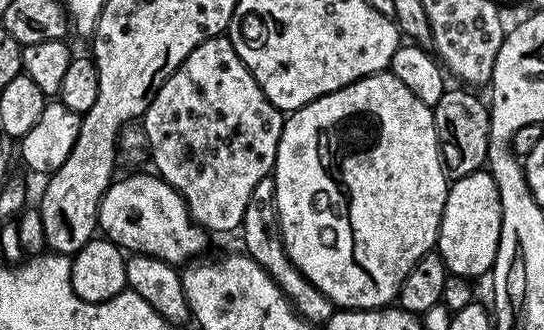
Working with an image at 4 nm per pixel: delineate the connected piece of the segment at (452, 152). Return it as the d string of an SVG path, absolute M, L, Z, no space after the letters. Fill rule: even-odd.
M464 87L445 88L442 99L431 106L434 119L434 131L440 144L440 162L444 165L444 176L449 179L465 177L481 172L485 168L484 160L490 157L490 119L489 106L475 97L475 92Z

